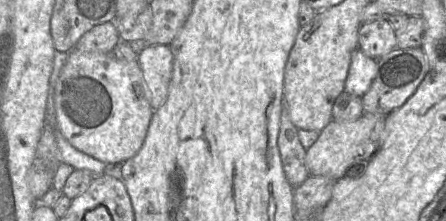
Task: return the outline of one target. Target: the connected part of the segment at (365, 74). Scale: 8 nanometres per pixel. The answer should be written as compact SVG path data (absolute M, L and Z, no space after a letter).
M357 48L351 57L344 91L348 94L363 97L369 90L377 73L377 60L365 55Z

